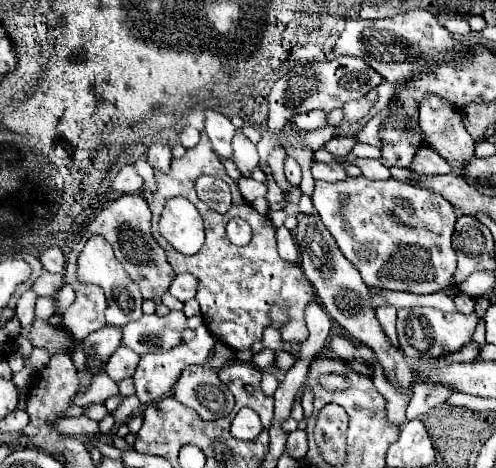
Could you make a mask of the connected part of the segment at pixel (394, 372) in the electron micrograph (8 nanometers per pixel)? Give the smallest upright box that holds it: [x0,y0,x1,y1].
[294,214,416,390]

